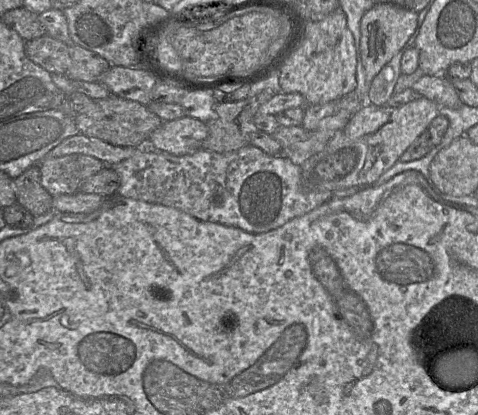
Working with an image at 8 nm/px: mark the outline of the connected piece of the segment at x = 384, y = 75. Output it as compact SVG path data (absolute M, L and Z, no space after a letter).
M419 27L415 33L409 38L405 47L401 49L374 77L367 94L367 102L375 106L381 107L387 105L389 99L394 94L394 87L402 74L401 58L403 52L407 48L413 48L416 37L419 32Z

